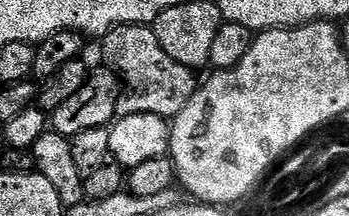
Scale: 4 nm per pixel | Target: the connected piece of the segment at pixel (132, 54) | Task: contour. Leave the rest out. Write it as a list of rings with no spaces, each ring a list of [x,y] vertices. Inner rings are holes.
[[[119,24],[104,33],[101,42],[101,48],[105,51],[104,63],[112,68],[123,89],[123,95],[119,101],[121,116],[155,114],[156,116],[175,118],[185,109],[187,102],[191,102],[193,93],[199,87],[199,80],[193,77],[196,75],[190,68],[175,62],[175,58],[171,58],[171,54],[167,54],[167,50],[163,50],[163,46],[159,46],[159,38],[155,38],[152,27],[143,24]]]

